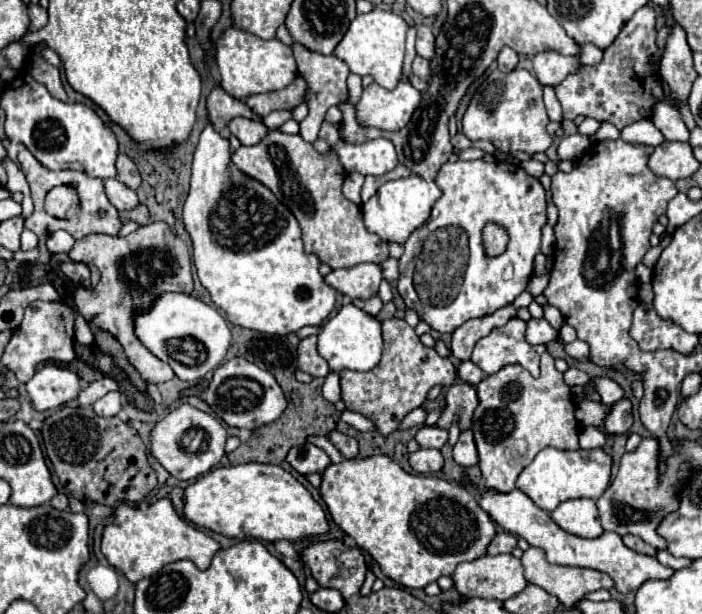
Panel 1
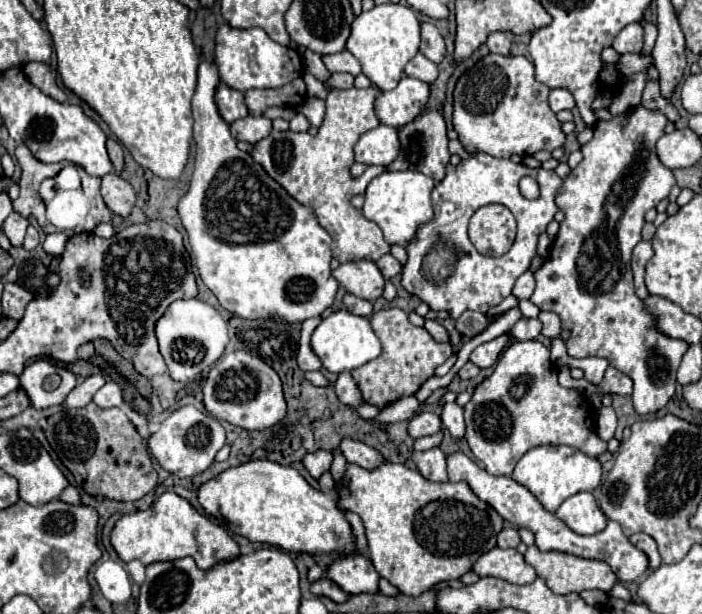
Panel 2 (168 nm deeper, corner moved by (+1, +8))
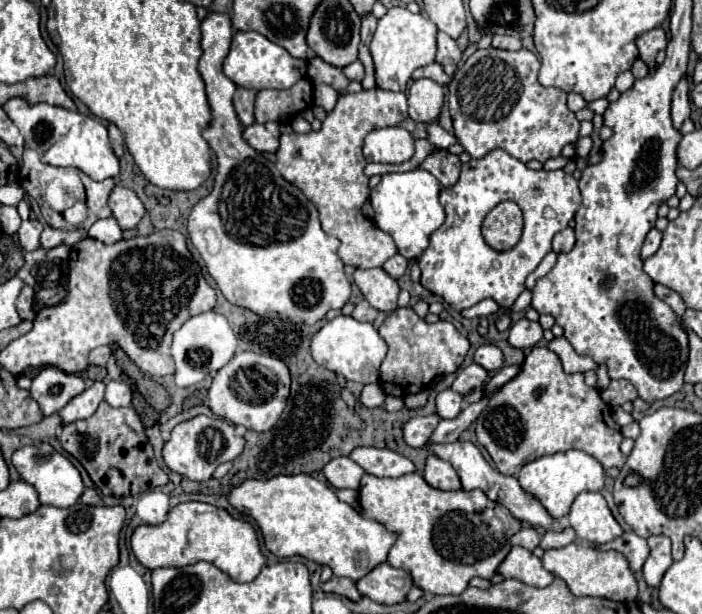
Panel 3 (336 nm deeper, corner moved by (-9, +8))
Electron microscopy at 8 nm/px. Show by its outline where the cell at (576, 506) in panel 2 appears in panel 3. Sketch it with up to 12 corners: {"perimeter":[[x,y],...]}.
{"perimeter":[[582,492],[568,518],[582,542],[600,546],[622,528],[600,492]]}

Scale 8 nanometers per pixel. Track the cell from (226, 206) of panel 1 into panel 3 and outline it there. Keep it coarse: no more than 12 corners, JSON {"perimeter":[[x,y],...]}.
{"perimeter":[[230,16],[202,20],[216,152],[190,240],[230,304],[316,324],[340,240],[240,138]]}

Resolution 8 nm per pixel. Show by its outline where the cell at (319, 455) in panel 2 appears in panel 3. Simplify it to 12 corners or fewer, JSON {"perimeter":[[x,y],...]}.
{"perimeter":[[348,456],[324,466],[334,488],[360,488],[364,470]]}

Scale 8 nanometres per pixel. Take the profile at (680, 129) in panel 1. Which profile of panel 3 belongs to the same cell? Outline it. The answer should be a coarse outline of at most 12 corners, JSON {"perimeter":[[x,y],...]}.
{"perimeter":[[654,28],[638,38],[640,58],[654,66],[656,54],[668,38],[662,28]]}

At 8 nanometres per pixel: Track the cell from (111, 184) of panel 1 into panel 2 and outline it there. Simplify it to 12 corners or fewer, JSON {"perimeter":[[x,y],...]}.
{"perimeter":[[116,172],[102,178],[102,198],[126,218],[136,202],[130,182]]}

